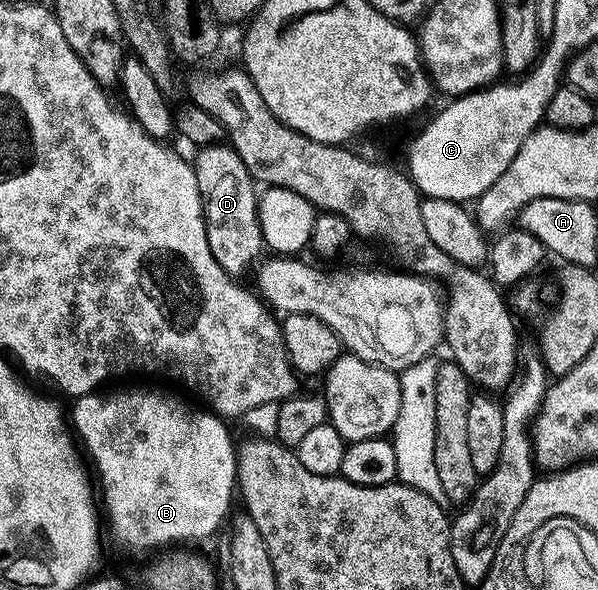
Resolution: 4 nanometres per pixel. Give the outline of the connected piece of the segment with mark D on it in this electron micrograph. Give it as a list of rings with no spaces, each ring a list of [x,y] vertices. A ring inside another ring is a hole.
[[[230,144],[205,146],[196,154],[199,155],[193,158],[193,165],[197,176],[197,188],[203,201],[203,219],[209,240],[209,252],[213,252],[213,260],[221,264],[226,274],[240,276],[239,274],[250,268],[251,261],[253,266],[265,250],[258,220],[260,195],[257,190],[255,194],[257,183],[245,168],[235,147]]]

